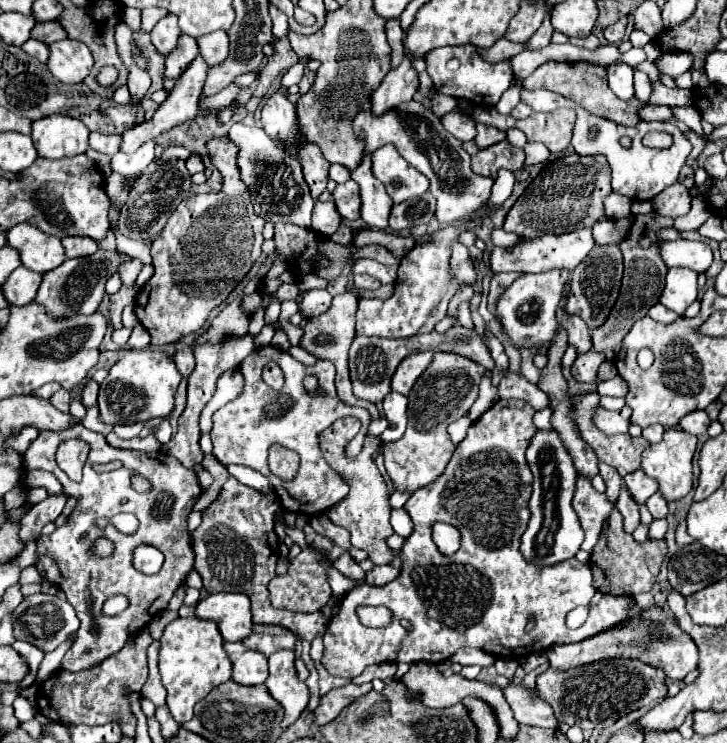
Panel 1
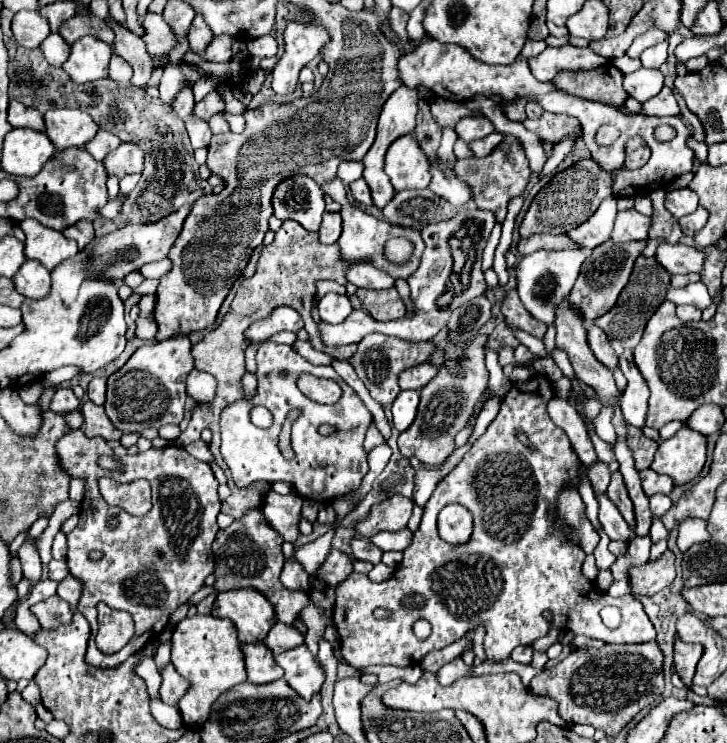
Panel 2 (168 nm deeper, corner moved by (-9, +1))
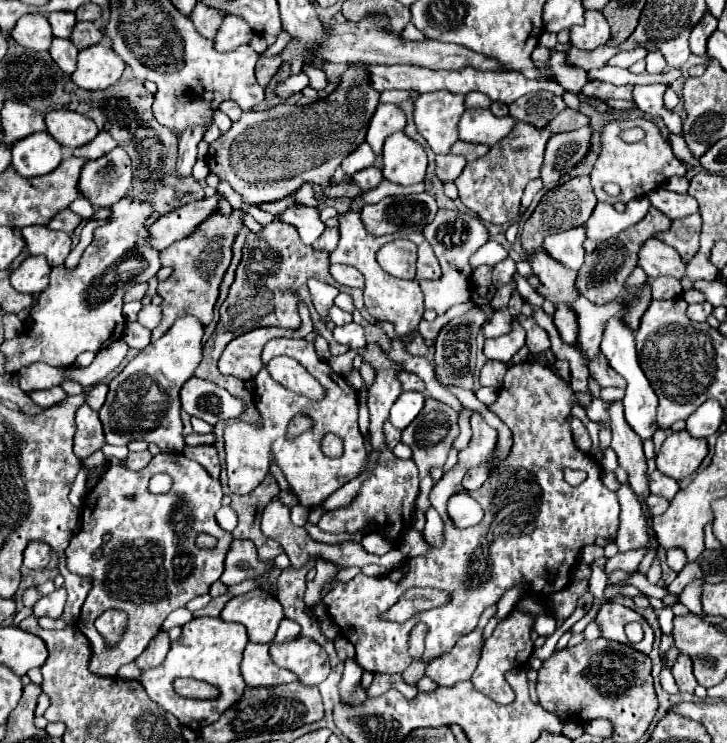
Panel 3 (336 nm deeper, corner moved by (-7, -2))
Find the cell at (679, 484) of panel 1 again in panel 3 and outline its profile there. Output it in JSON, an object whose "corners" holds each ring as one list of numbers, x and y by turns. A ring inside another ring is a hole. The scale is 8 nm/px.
{"corners":[[678,431,668,435,666,441,662,443,660,453,656,455,656,465,660,473,676,481,682,481,700,467,706,455,708,455,706,439,694,439,686,431]]}

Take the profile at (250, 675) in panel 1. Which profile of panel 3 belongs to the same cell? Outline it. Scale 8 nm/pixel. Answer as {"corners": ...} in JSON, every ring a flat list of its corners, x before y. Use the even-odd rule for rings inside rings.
{"corners":[[248,643,242,659,242,677,248,687,260,687,260,685,272,687,296,681,296,675,292,675,292,671,276,667,272,663,268,649,270,645]]}

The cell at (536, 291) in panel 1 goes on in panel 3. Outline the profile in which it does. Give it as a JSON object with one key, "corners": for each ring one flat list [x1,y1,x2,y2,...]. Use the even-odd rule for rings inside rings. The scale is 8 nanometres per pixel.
{"corners":[[586,225,572,227,568,231,560,231,554,235,548,235,544,239,544,249,560,263,564,263,570,269,580,269,584,263,584,247,582,243,586,241]]}

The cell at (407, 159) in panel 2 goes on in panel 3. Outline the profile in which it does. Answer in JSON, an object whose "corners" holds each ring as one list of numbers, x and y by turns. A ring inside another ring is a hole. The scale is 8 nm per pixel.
{"corners":[[404,131,392,133,382,149,382,173,388,181,398,185,414,185,424,181,426,151,420,143,410,139]]}

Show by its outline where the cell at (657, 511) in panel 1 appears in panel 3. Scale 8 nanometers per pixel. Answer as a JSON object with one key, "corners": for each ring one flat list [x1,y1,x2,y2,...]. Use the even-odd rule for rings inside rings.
{"corners":[[652,493,648,495,646,505,648,505,648,511,652,515,660,515,660,513,664,513,668,509,668,501,664,497,658,497,658,495,652,495]]}

